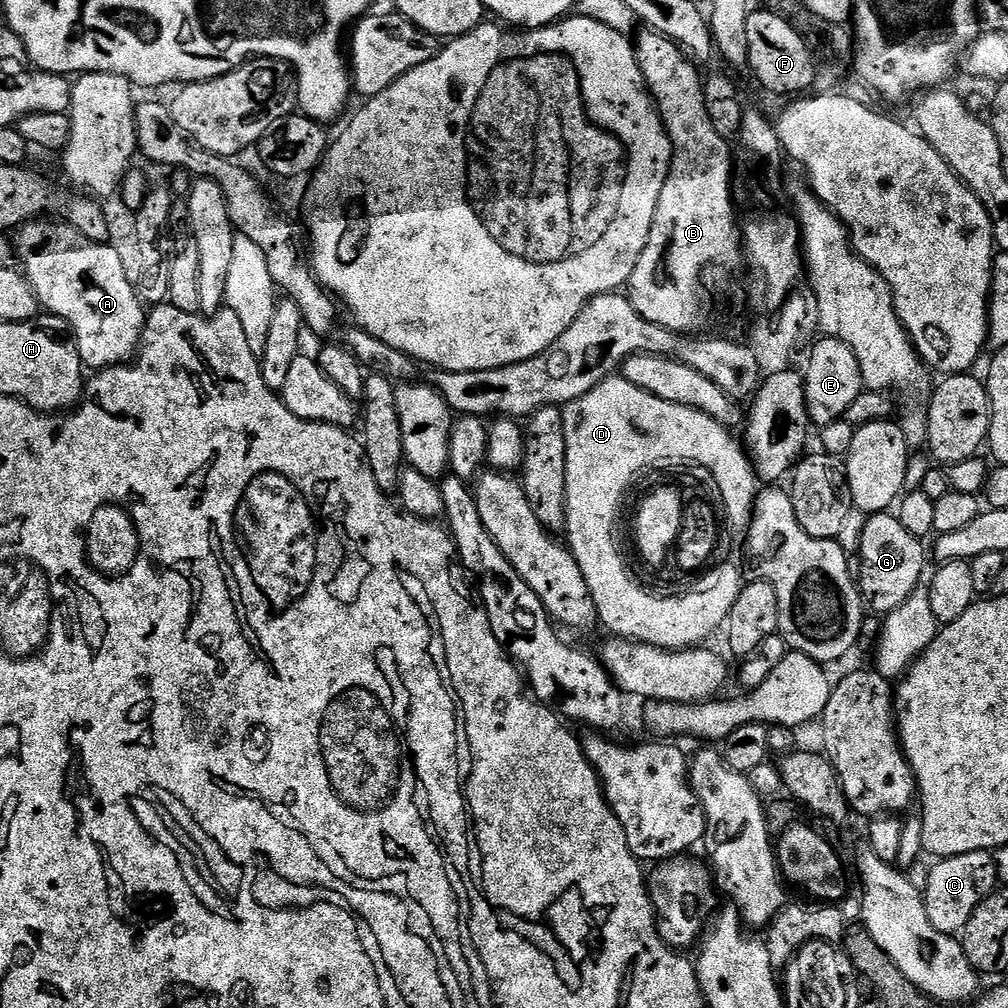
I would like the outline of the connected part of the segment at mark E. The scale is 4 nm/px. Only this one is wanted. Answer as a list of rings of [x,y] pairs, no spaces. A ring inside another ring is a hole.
[[[820,338],[808,356],[808,365],[802,368],[802,375],[808,418],[818,428],[830,425],[847,415],[854,398],[865,391],[860,363],[858,358],[854,358],[854,350],[850,350],[846,342]]]

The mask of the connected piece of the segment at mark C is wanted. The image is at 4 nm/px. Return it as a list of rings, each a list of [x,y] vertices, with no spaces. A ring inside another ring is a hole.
[[[975,852],[974,854],[958,854],[937,859],[928,870],[928,885],[922,889],[926,918],[930,918],[930,926],[947,936],[963,933],[970,922],[974,910],[993,892],[997,891],[996,857],[992,852]]]

